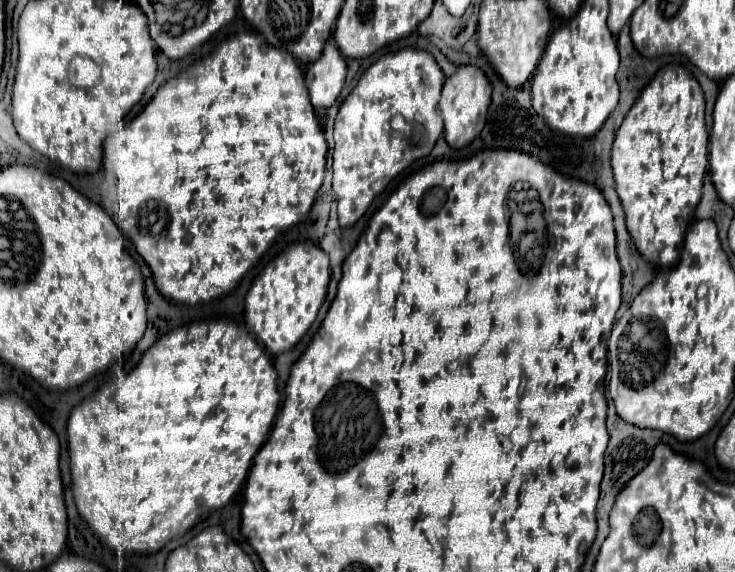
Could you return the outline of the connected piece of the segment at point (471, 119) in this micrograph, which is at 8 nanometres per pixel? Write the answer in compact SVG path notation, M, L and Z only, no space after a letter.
M462 64L450 78L446 78L438 110L444 120L444 138L452 148L462 148L470 144L482 132L486 122L486 112L490 106L490 94L492 94L492 84L486 78L486 74L476 66Z

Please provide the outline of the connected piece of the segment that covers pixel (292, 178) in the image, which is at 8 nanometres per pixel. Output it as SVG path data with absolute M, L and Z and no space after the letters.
M242 32L222 42L214 50L214 54L196 61L176 78L170 78L164 86L160 86L156 96L126 126L124 140L118 140L112 152L104 156L102 170L95 174L78 175L79 190L89 200L101 206L120 226L120 230L134 242L138 254L150 266L162 296L178 304L198 304L200 300L208 302L220 294L230 292L248 272L248 268L270 248L270 244L282 230L306 218L324 180L326 152L328 144L314 114L314 106L308 102L308 90L304 86L304 74L298 62L290 54L282 54L274 46L268 46L260 32Z

